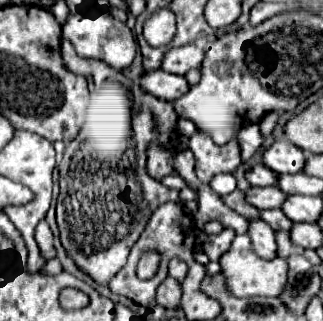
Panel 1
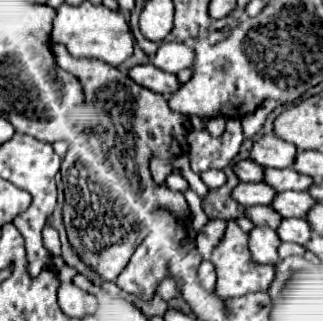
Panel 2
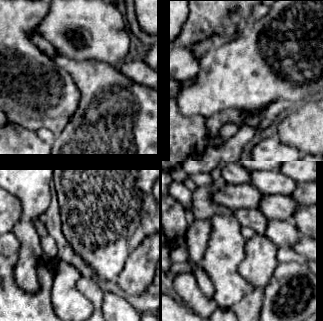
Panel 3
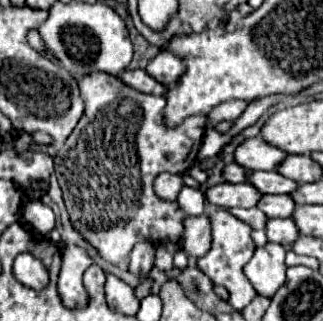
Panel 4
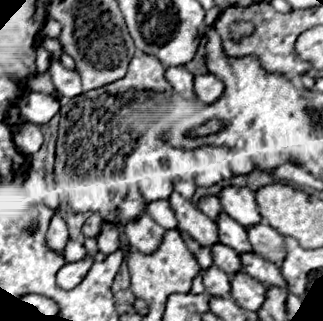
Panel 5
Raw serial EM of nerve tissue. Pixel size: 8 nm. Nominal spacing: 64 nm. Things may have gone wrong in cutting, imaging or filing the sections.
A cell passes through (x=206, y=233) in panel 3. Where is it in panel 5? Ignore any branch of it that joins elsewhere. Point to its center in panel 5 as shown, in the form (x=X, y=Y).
(x=146, y=236)

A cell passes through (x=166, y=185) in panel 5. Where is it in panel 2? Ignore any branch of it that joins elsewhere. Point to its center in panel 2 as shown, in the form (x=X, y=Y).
(x=160, y=169)

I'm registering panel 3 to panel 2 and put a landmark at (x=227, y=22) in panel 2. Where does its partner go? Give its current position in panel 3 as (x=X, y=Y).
(x=238, y=26)

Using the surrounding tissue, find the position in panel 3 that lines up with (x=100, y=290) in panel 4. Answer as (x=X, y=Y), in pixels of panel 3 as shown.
(x=97, y=299)

